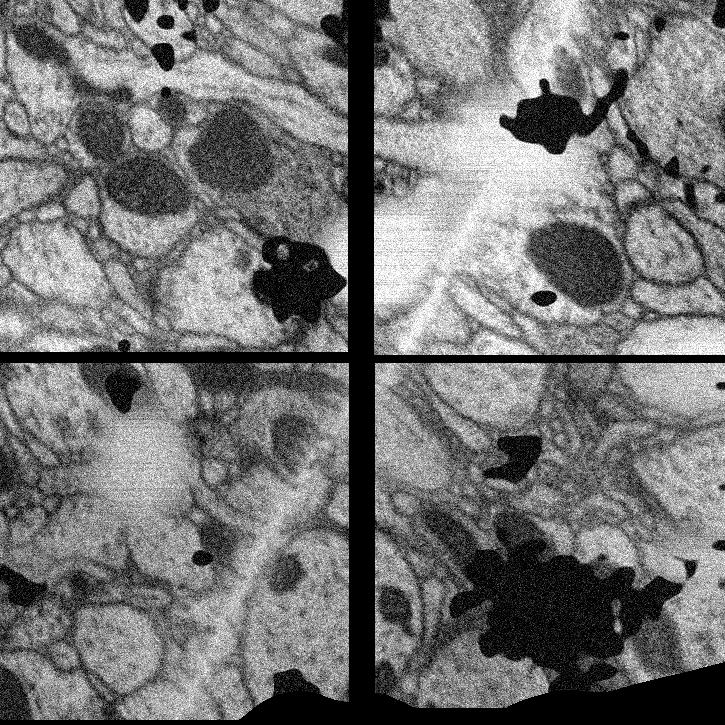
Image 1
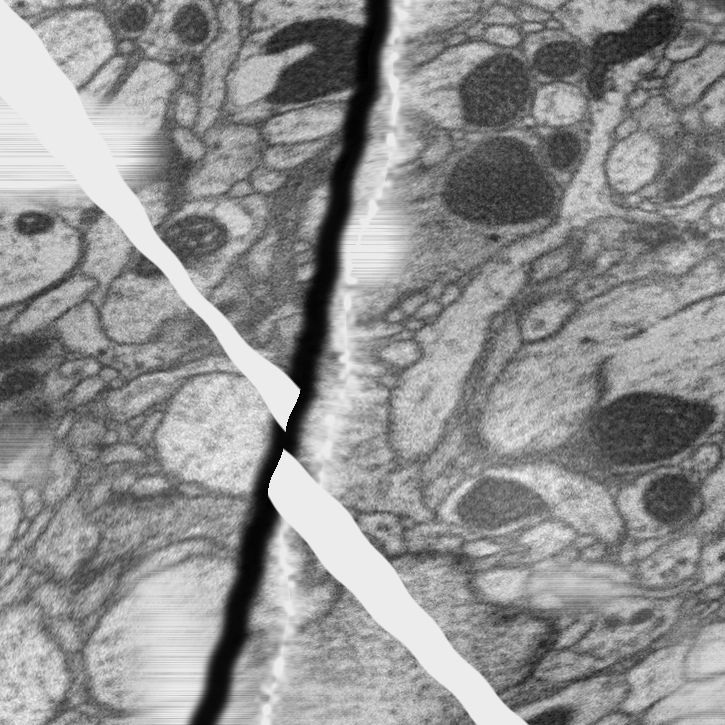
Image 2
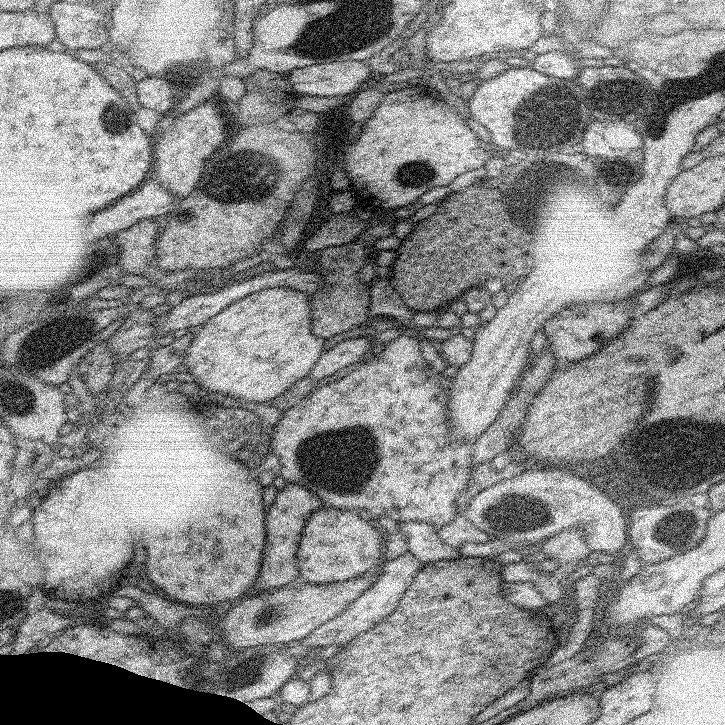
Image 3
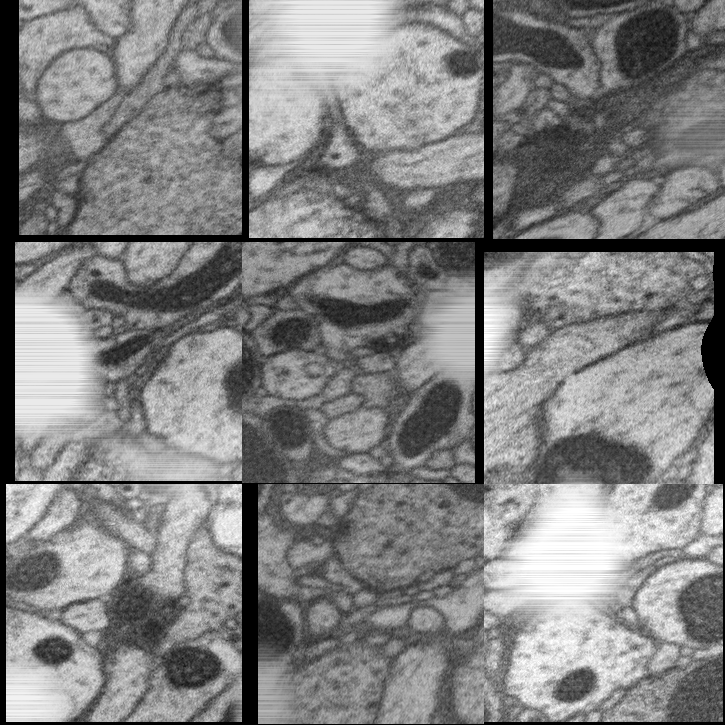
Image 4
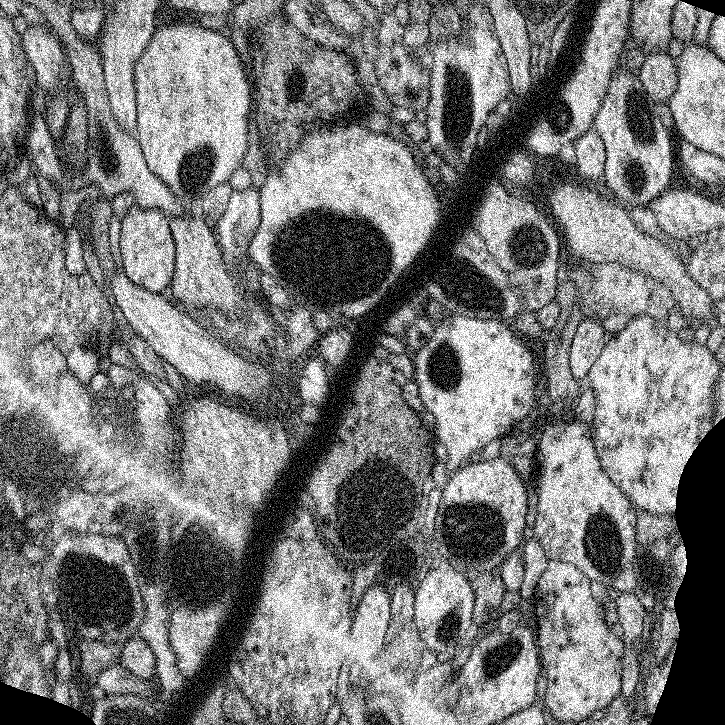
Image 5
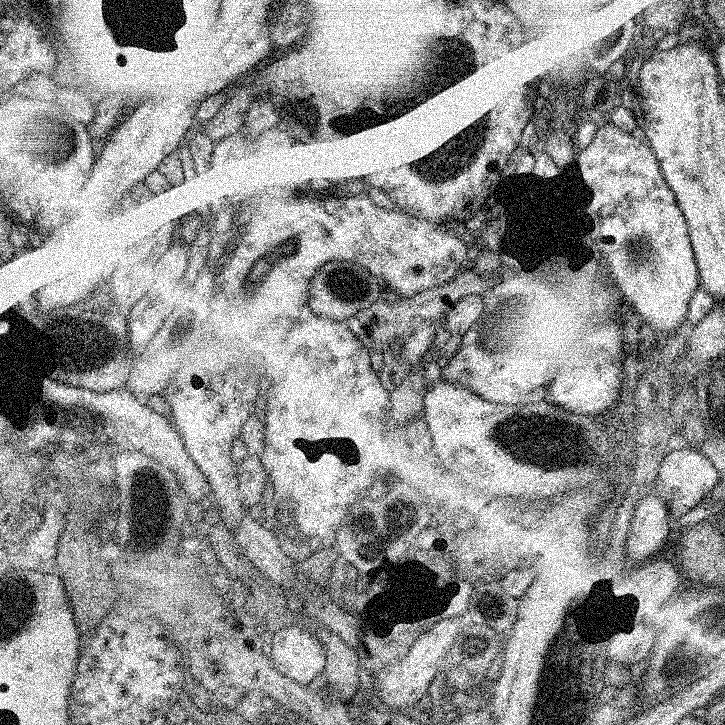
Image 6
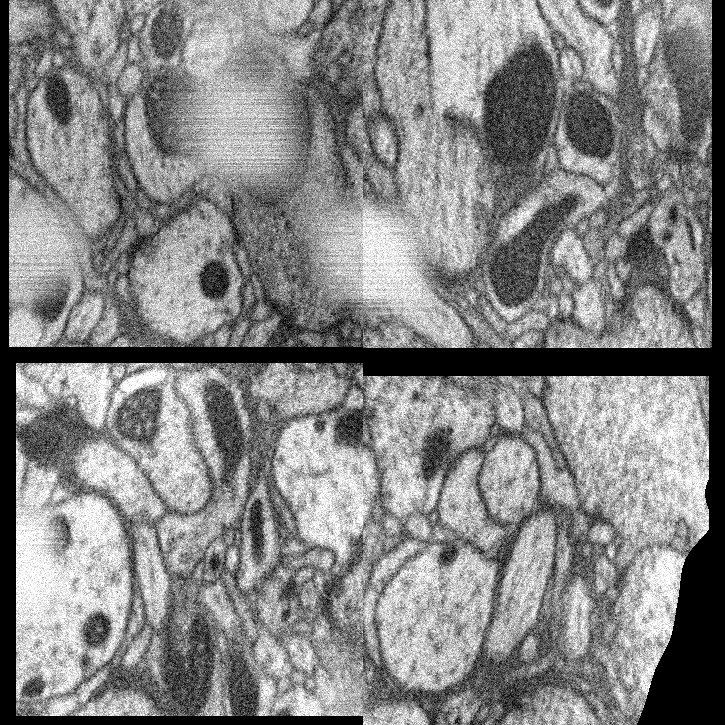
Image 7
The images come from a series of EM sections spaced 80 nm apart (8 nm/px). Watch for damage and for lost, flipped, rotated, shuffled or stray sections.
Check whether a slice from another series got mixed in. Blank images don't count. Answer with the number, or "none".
6

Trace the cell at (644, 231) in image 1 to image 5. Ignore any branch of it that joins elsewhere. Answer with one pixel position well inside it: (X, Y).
(146, 249)

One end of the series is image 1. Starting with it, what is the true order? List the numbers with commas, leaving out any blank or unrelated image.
1, 3, 2, 7, 4, 5

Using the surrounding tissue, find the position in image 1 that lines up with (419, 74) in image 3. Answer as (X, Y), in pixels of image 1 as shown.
(145, 309)

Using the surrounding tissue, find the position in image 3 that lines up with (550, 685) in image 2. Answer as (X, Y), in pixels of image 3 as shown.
(544, 698)

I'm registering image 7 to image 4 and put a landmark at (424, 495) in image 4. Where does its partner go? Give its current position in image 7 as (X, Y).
(281, 234)

